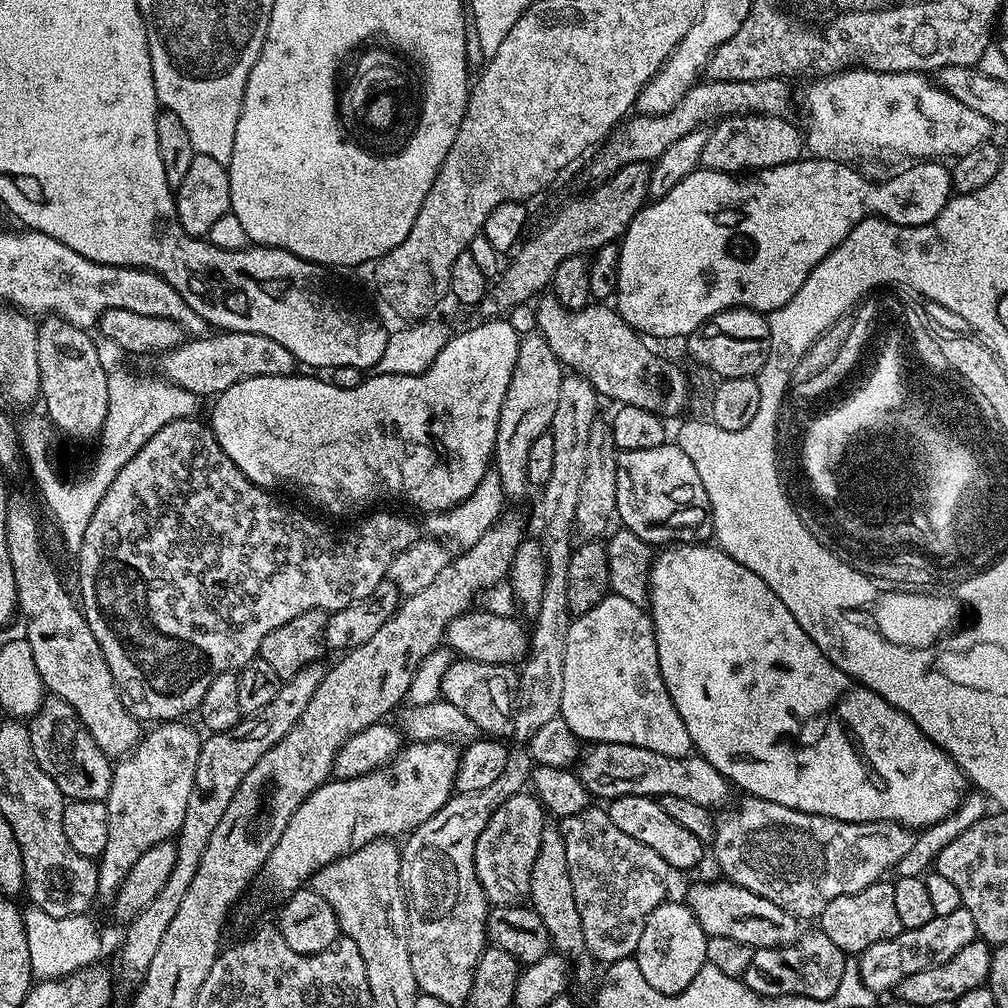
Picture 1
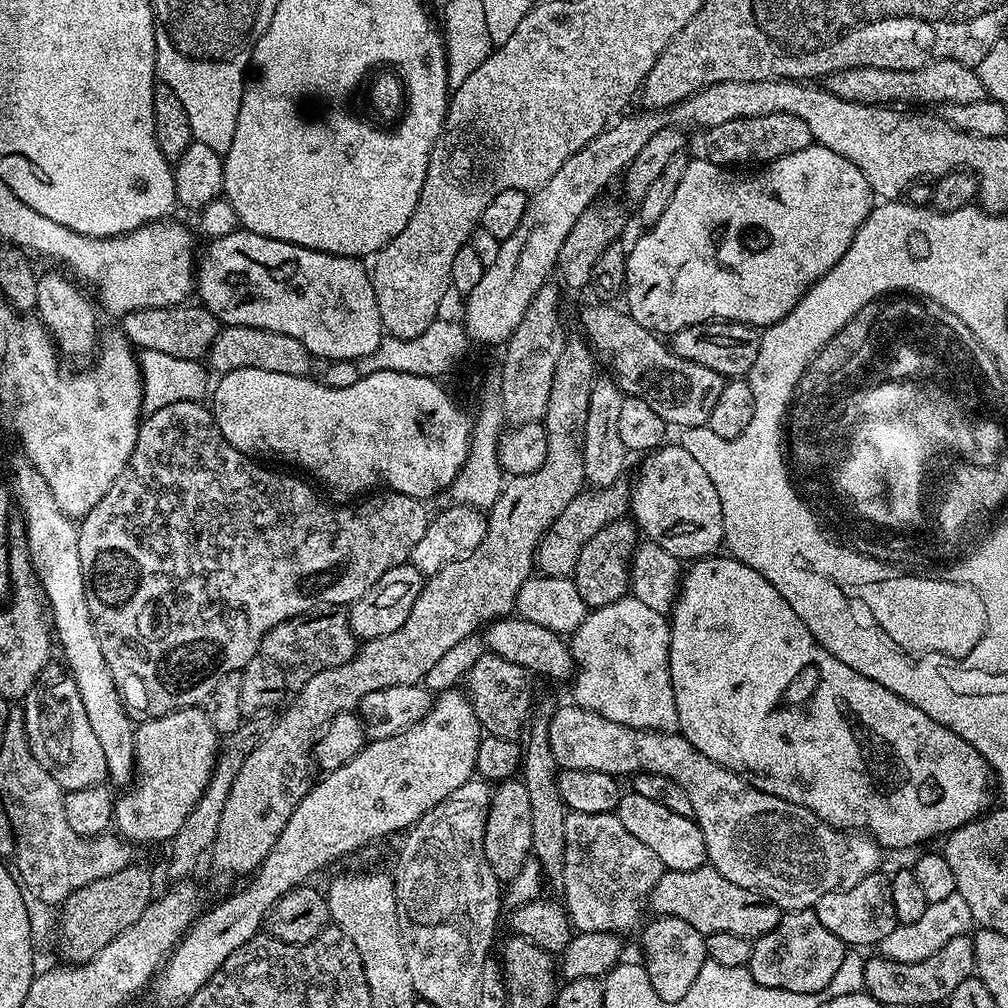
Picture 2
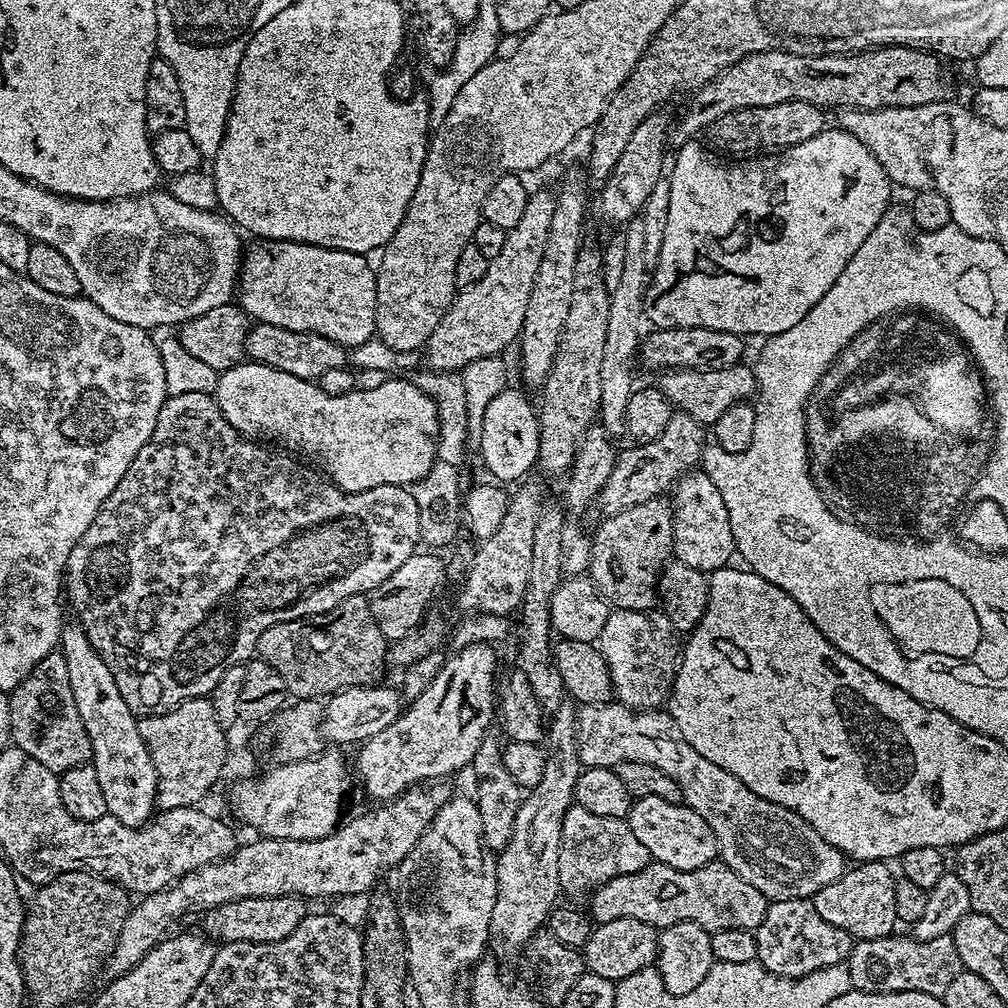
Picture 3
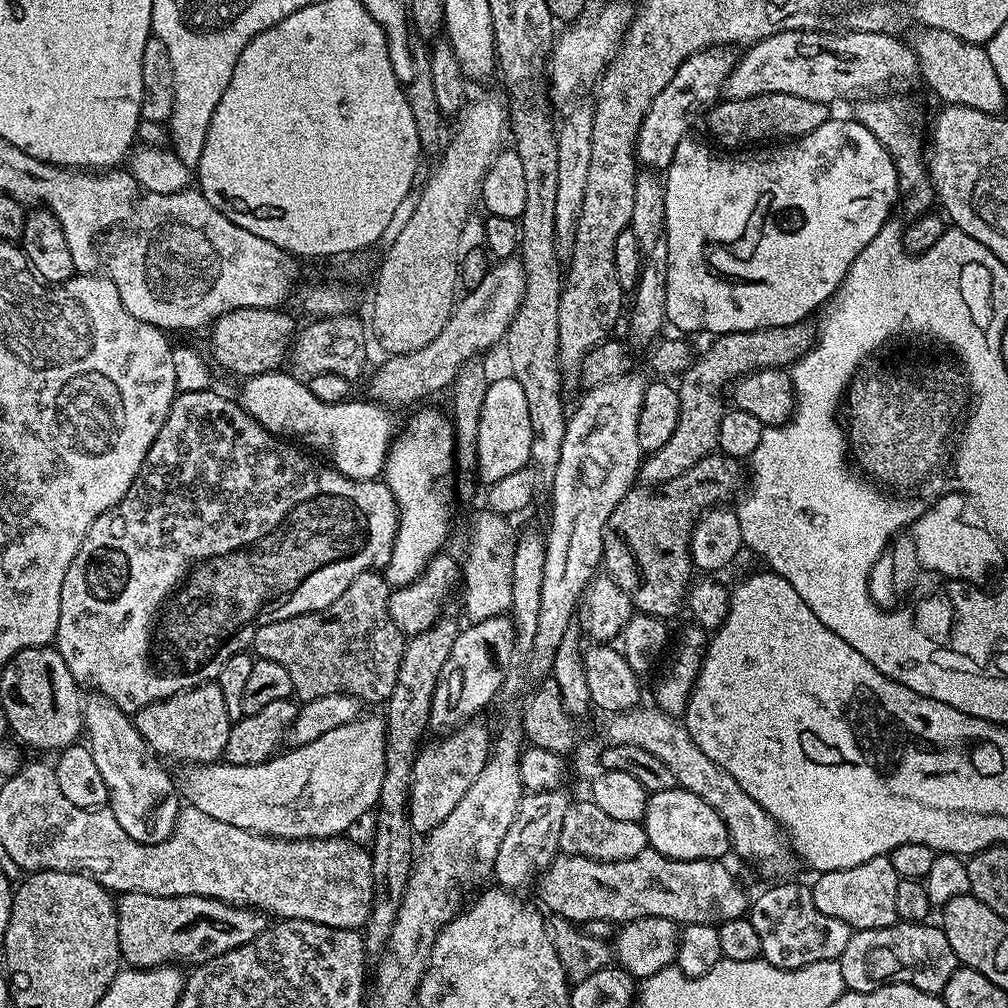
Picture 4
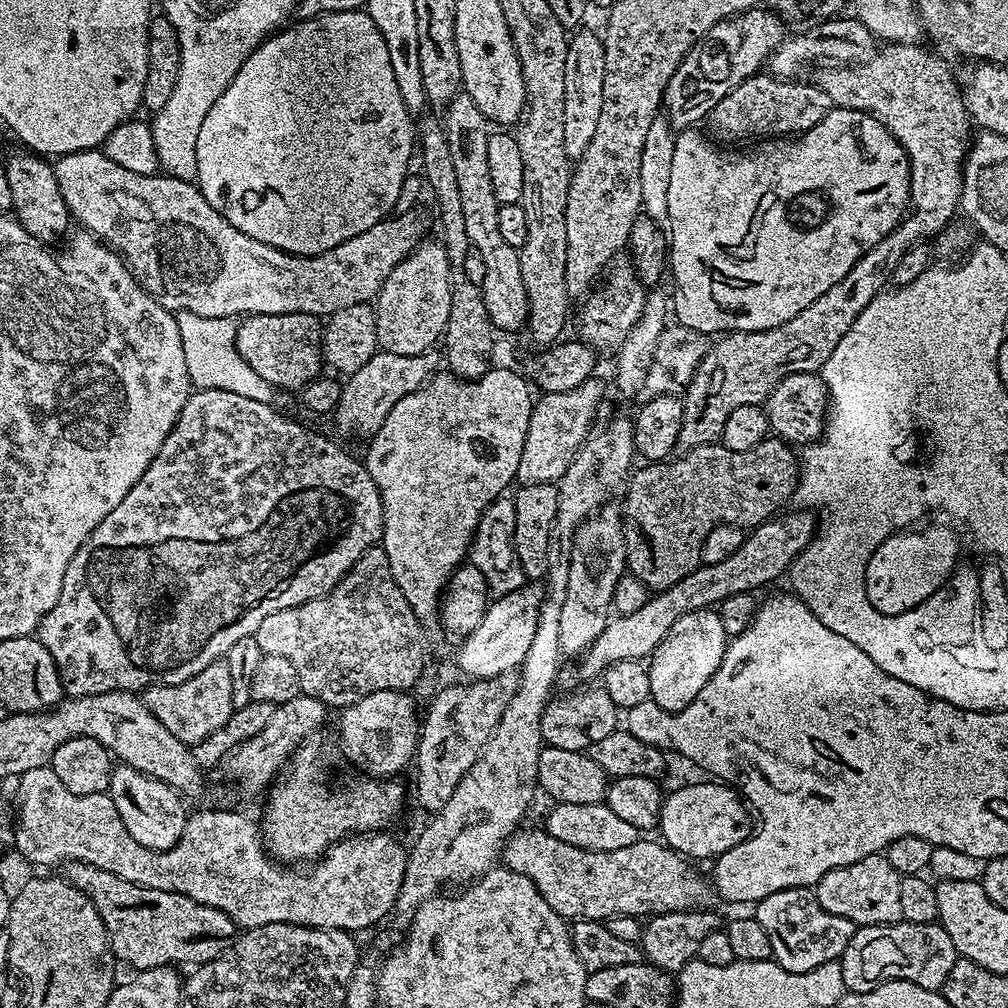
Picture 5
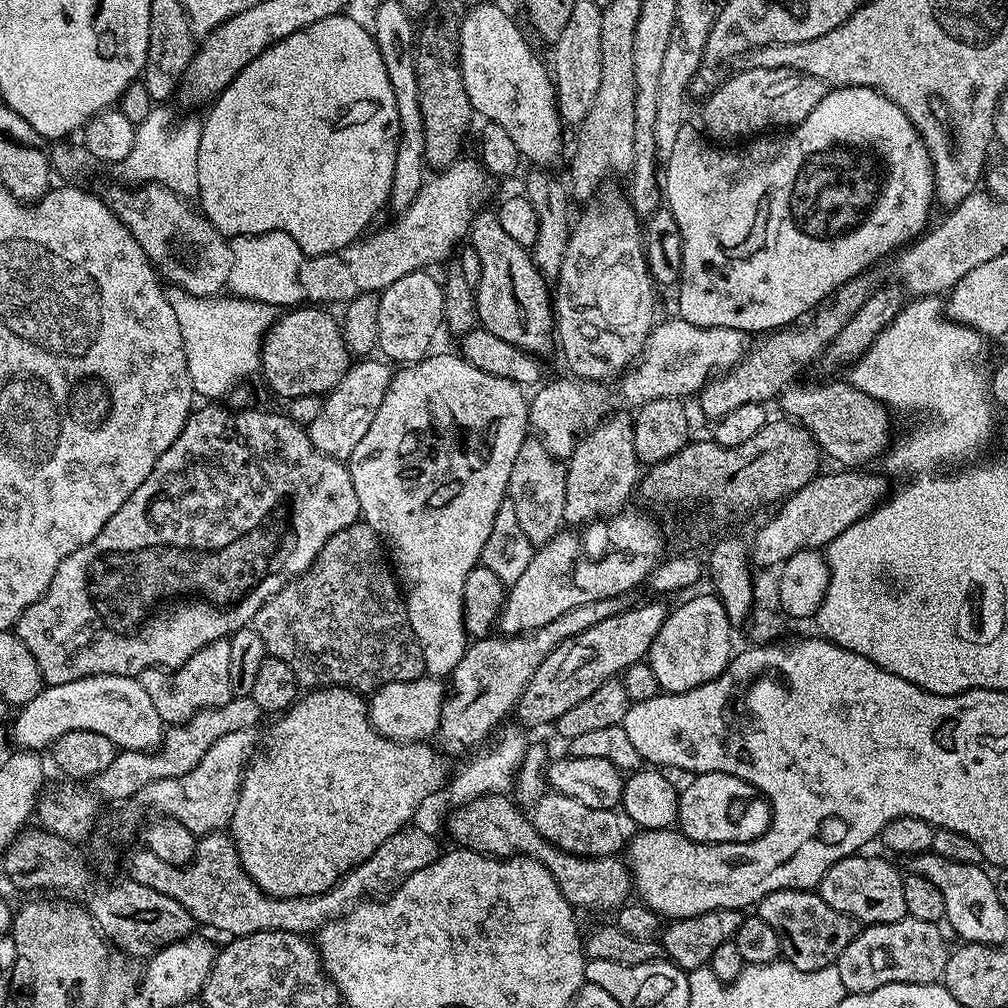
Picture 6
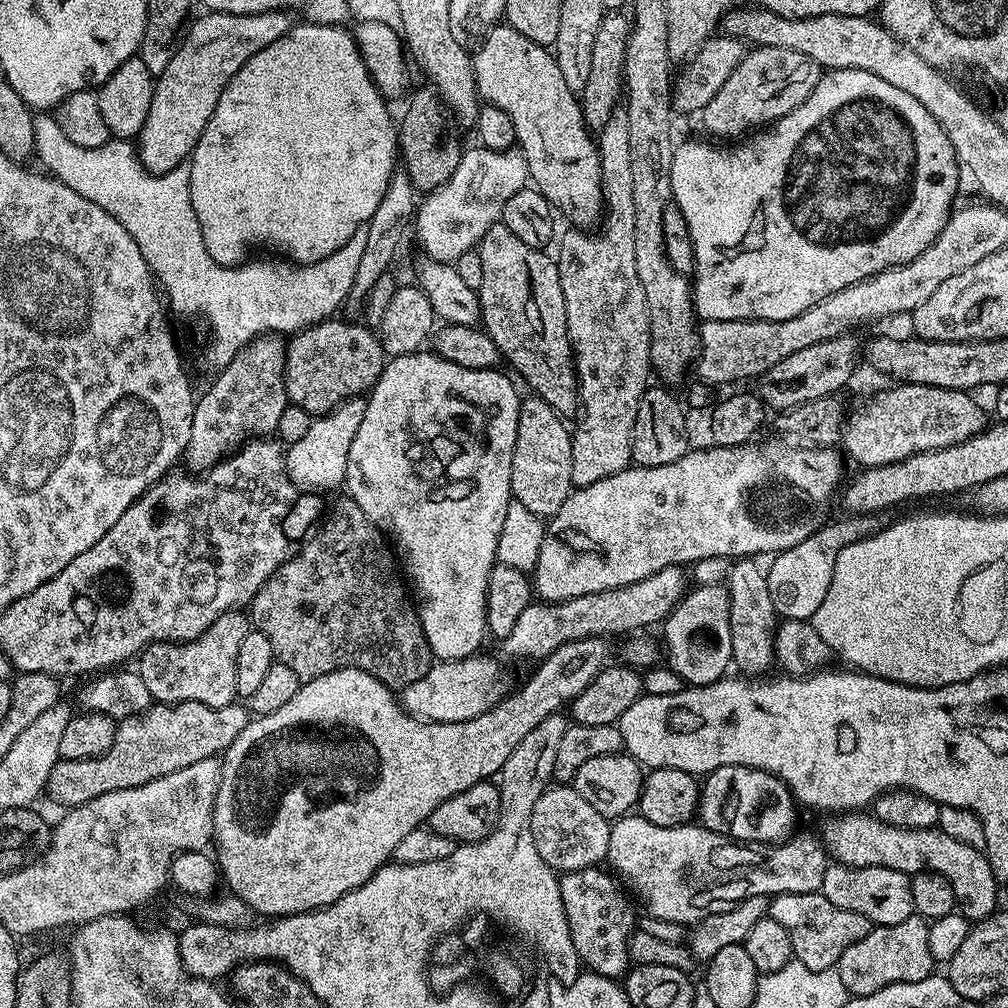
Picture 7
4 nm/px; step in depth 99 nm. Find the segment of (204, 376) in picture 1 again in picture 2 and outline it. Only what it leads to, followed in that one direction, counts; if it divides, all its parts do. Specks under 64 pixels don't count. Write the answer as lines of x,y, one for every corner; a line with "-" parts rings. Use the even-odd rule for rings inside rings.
233,324
221,327
215,342
212,343
212,348
208,351
206,360
211,371
216,374
253,368
254,370
270,370
274,374
308,376
314,364
314,358
306,350
306,346
302,346
298,338
290,338
290,334
274,334
274,330
258,330
254,326
234,326

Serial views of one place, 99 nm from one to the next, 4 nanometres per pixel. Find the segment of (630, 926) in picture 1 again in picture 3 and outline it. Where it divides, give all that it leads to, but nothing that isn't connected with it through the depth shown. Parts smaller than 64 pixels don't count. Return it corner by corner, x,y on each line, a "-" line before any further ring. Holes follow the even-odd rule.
573,803
562,818
562,838
558,850
558,878
561,889
568,892
591,894
603,884
624,874
634,874
650,863
646,846
634,838
627,819
602,818
602,814
590,814
578,803

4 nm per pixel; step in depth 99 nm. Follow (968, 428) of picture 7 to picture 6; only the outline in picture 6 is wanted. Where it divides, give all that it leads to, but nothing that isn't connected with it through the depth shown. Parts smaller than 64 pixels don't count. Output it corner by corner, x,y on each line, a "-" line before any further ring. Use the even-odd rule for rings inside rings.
832,380
829,384
800,384
793,383
784,389
778,397
778,405
787,419
798,423
810,433
816,444
820,448
821,453
825,457
828,456
832,460
837,460
837,465
843,466
845,469
852,470
857,466
868,466
876,455
883,453
889,447
892,436
892,420
889,409
881,404
879,400
875,400
870,394
866,394
862,390
858,390
851,382
844,384
840,380

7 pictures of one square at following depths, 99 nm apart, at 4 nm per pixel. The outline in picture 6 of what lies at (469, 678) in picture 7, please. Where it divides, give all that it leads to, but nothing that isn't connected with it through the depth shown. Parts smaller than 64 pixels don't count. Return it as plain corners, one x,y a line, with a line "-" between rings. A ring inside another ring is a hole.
425,674
410,682
390,682
371,693
367,701
368,719
386,738
401,742
424,742
435,737
439,731
445,699
445,681
434,676

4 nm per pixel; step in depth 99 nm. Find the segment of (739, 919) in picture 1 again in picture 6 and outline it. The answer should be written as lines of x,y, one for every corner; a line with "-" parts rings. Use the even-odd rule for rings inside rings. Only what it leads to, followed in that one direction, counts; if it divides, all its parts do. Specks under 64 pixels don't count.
504,794
494,796
479,796
468,804
453,807
452,817
448,820
448,832
456,839
455,843
462,848
471,848
473,852
483,852
485,856
507,858
509,856
528,856
532,860
542,862
546,870
558,882
558,890
562,890
564,897
577,909
580,908
609,908
615,910
625,903
633,895
632,873
628,871
628,865
619,855
614,856
575,856
542,838
538,830
532,825
531,819
519,812
511,799

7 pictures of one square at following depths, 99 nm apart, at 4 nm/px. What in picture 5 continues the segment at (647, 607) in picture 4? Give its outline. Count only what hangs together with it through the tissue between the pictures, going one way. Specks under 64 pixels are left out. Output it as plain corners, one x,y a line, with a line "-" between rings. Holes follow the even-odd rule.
779,438
764,440
754,446
754,450
726,450
724,444
717,442
687,449
667,462
648,462
643,465
645,468
637,467
627,481
628,497
622,503
624,545
628,555
627,571
638,573
648,590
669,588
676,582
682,582
686,574
700,567
702,546
710,530
720,524
735,524
737,528
751,530
756,525
773,519
779,513
776,511
787,500
793,499
798,483
798,456
792,452
795,452
793,445
-
640,536
648,543
648,556
652,559
652,568
641,571

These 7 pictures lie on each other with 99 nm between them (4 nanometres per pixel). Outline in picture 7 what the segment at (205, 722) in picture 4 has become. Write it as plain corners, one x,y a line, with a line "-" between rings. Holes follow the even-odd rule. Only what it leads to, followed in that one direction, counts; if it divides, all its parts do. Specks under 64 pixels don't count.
229,610
223,612
198,638
146,646
138,657
138,671
153,701
161,704
202,702
211,708
233,703
237,699
234,673
238,666
238,646
249,630
249,617
243,611

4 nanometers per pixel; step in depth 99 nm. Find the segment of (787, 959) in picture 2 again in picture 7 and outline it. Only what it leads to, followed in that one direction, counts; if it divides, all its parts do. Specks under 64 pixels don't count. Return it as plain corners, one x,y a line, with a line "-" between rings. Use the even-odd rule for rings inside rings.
820,891
806,894
790,894
783,892
780,896
771,897
768,915
779,922
790,934
790,944
795,963
806,966
806,970
830,970
846,954
854,942
862,942
866,934
874,926
862,914
854,914
854,910
842,910
842,906
834,906
830,898

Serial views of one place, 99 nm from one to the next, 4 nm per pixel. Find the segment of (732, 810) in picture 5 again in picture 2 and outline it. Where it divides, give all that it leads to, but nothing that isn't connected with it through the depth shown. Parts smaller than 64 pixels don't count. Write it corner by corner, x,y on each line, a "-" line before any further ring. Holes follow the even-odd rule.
633,791
621,795
615,813
620,817
622,826
626,826
626,830
630,830
642,846
650,846
650,850
658,854
667,871
685,872
705,867
708,858
706,838
693,817
674,814
674,810
666,810
666,806
650,802
650,798
642,798
642,794

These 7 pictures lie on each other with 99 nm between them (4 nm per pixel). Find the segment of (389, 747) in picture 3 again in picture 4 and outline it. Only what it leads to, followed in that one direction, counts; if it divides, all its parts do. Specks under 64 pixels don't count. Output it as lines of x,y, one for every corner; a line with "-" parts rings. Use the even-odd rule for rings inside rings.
501,614
469,625
469,628
467,625
458,634
454,650
450,650
450,658
446,658
446,666
442,666
442,674
434,690
428,722
440,734
447,734
463,724
475,721
479,717
476,715
492,699
495,701
499,697
503,679
508,676
514,664
515,627
511,615

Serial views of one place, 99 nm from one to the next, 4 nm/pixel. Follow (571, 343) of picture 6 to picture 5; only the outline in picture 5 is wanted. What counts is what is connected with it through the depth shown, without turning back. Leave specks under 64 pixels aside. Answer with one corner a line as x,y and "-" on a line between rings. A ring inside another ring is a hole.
617,259
607,269
604,289
593,291
580,308
580,317
576,324
580,327
579,339
595,350
611,348
616,350
623,343
631,328
643,314
646,286
636,276
636,270
627,259
-
608,276
608,281
607,280

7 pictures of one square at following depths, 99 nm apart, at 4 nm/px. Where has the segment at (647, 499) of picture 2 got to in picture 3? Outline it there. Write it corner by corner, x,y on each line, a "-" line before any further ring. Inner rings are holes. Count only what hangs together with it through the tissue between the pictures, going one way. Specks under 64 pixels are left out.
693,470
685,473
674,485
674,511
672,513
672,551
675,559
681,560
686,566
694,566
694,570
705,574
717,572
720,568
727,568
733,563
732,558
737,555
734,533
730,528
730,517
727,514
726,503
718,488
714,486
707,473
703,470

